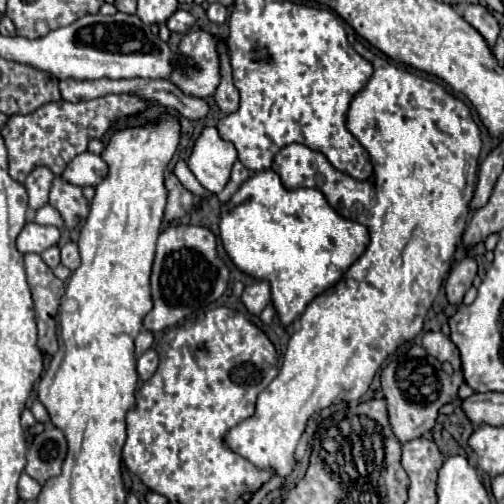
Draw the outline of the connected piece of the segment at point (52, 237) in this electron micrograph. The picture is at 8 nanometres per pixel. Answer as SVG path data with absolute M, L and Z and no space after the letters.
M28 222L22 232L16 238L16 248L26 254L26 252L44 252L46 248L58 244L60 240L60 230L56 226L40 226L36 222Z

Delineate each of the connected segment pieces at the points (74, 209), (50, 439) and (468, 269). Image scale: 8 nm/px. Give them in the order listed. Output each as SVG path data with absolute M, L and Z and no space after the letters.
M56 176L52 182L48 202L50 202L50 206L54 206L60 212L64 226L68 230L72 230L80 222L84 222L88 216L88 202L82 194L82 188L62 180L60 176Z
M46 424L44 432L34 436L26 452L26 474L32 476L40 486L44 486L48 478L60 474L66 452L68 444L64 432L52 424Z
M462 258L452 266L450 276L446 280L446 298L450 304L454 306L460 304L466 290L472 286L476 270L478 270L478 264L474 258Z

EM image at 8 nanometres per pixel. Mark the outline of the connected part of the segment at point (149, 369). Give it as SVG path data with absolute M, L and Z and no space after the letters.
M150 348L138 358L138 376L142 380L148 380L156 372L156 368L158 368L158 354L154 348Z

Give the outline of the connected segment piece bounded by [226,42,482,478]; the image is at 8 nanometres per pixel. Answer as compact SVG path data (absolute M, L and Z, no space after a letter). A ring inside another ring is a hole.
M356 42L354 50L374 66L370 82L352 100L348 112L348 128L354 130L354 136L374 160L374 176L370 178L372 186L364 186L364 182L358 182L348 174L340 174L321 152L306 148L304 144L284 146L272 164L272 170L278 172L286 188L320 190L342 218L360 222L370 230L368 250L346 270L336 286L328 288L306 306L300 316L302 328L292 334L278 376L258 396L254 416L246 418L226 434L226 442L234 452L252 462L256 468L272 470L280 478L286 478L294 470L294 452L308 418L330 404L360 400L360 396L370 388L382 362L406 340L414 340L414 336L422 330L426 312L450 270L456 246L464 234L468 202L472 200L476 184L482 142L470 108L448 94L440 84L390 64L362 42ZM380 154L384 156L386 170L380 170Z

